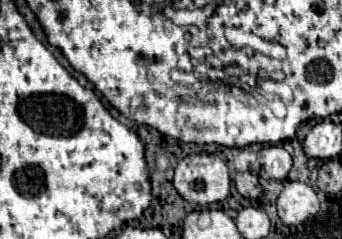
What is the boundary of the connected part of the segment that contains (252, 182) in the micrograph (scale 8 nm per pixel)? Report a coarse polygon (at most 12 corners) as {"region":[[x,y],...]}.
{"region":[[250,171],[236,173],[238,193],[256,199],[262,193],[258,177]]}

